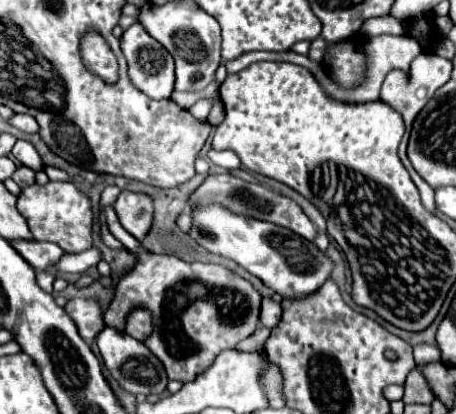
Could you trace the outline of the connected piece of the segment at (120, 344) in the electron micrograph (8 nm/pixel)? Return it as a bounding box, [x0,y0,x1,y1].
[96,327,168,395]

